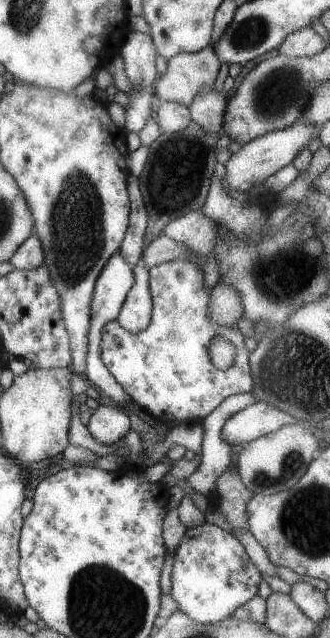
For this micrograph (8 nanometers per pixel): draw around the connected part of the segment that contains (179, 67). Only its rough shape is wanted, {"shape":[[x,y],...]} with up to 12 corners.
{"shape":[[212,45],[182,52],[156,77],[156,103],[188,106],[210,88],[220,62]]}

